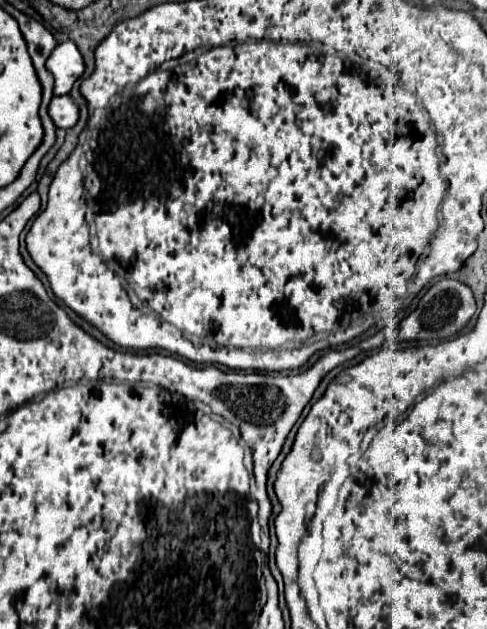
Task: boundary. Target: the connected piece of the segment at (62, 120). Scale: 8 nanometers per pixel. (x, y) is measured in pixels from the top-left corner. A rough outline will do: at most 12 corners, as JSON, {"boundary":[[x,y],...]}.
{"boundary":[[52,96],[48,114],[58,128],[78,122],[70,96]]}

